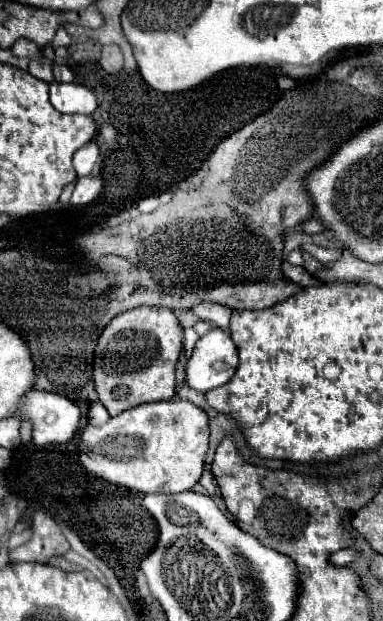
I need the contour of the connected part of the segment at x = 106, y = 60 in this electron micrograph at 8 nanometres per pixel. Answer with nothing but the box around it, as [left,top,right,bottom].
[99,45,123,75]

